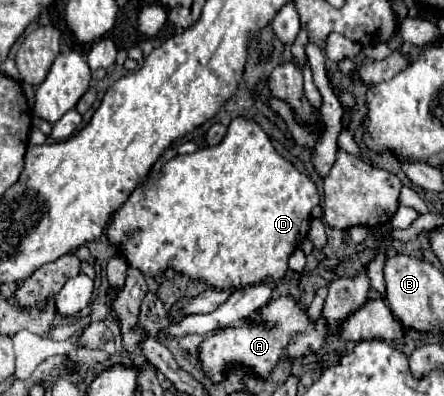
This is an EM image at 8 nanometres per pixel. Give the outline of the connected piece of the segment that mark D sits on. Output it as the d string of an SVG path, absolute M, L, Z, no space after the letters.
M235 118L221 144L175 156L157 174L151 174L113 214L105 234L109 246L119 248L117 252L129 266L141 270L145 276L159 276L165 268L173 268L213 288L237 290L249 284L285 278L289 272L287 260L299 240L307 238L311 210L317 204L319 192L315 182L303 176L273 148L259 124Z

